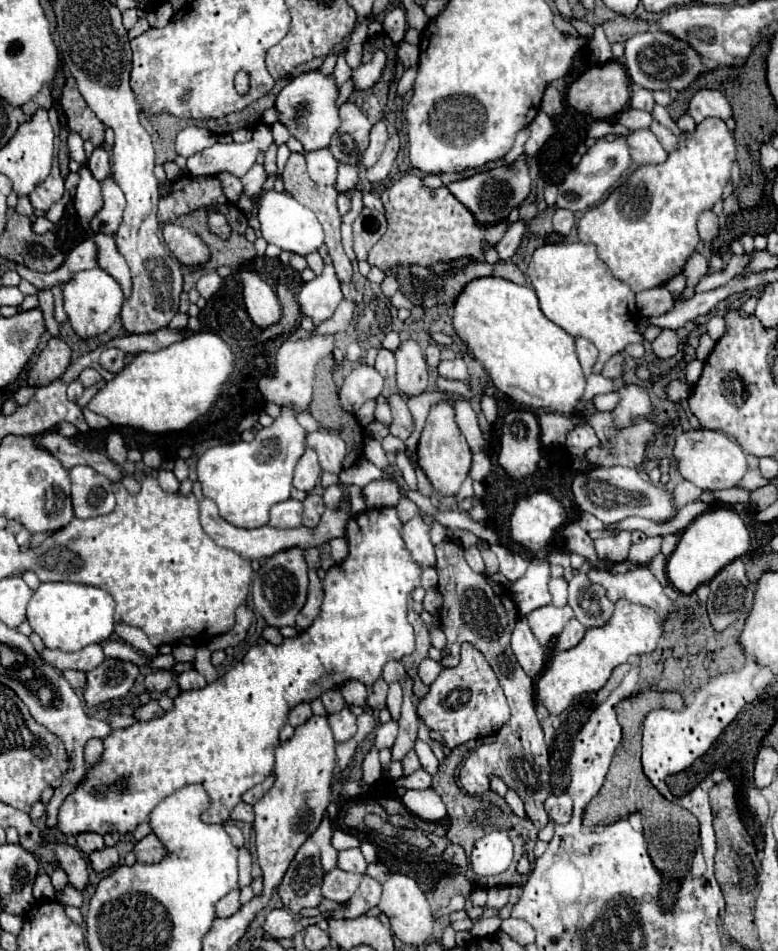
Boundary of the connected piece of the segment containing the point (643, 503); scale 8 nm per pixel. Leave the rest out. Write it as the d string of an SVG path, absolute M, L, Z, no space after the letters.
M595 467L591 471L579 473L571 485L573 495L575 495L575 503L595 515L597 519L601 519L605 525L613 523L613 521L621 521L629 515L637 515L637 517L645 517L651 521L659 521L659 519L667 519L673 515L671 509L671 493L655 487L651 481L639 477L637 469L629 469L629 467Z

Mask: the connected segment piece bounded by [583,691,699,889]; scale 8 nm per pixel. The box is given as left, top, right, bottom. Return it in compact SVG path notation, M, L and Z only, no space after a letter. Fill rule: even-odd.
M647 691L643 695L627 697L617 705L617 717L623 727L623 741L619 743L619 753L615 753L615 757L613 757L613 763L607 773L607 781L603 783L603 789L599 791L599 795L595 795L589 801L589 805L585 809L583 823L585 825L607 825L607 823L617 821L617 817L627 817L629 813L639 811L643 815L643 821L647 821L647 823L643 823L643 827L645 827L645 839L649 845L649 855L651 855L655 867L661 869L667 889L671 889L671 885L675 885L675 881L689 875L689 871L691 871L691 861L693 861L697 841L699 841L699 821L691 811L667 801L651 785L651 781L647 781L647 775L643 773L643 765L641 765L643 721L649 711L659 709L659 707L683 709L685 703L677 691L671 691L671 693Z

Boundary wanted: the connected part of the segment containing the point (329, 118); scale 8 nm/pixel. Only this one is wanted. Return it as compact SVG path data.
M321 69L303 71L295 75L277 95L275 109L279 113L279 123L287 127L291 137L299 139L305 153L315 149L329 149L331 137L339 129L339 107L337 107L339 87L335 83L335 75L325 75Z

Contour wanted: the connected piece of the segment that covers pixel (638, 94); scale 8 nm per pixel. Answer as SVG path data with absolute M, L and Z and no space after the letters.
M635 89L633 97L631 97L631 107L633 109L643 109L643 111L651 111L655 105L653 99L653 91L649 89Z

